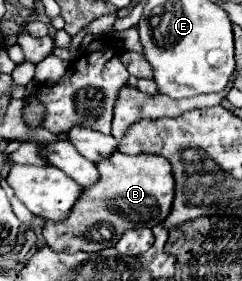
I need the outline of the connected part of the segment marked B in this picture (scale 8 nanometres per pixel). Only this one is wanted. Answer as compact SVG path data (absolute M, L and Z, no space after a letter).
M120 151L110 153L96 163L100 179L98 183L82 189L74 207L62 221L46 221L42 235L48 247L56 251L100 251L114 247L120 235L134 227L154 227L164 221L170 213L174 197L174 179L172 169L164 157L158 155L126 155Z

